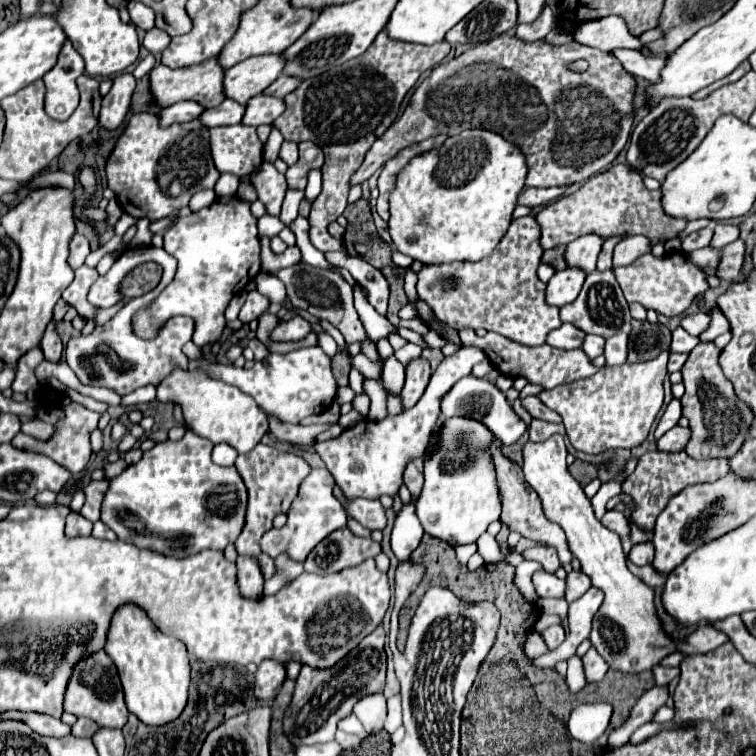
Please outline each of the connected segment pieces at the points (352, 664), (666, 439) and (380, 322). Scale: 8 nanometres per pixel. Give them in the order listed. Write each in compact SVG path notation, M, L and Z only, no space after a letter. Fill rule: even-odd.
M378 625L372 631L372 635L368 635L356 649L352 649L332 669L312 669L302 665L302 671L296 679L296 687L292 693L292 701L282 721L282 731L294 747L332 741L336 733L336 723L348 717L352 713L352 707L362 697L384 691L384 681L386 681L384 639L386 633L382 625Z
M676 425L657 440L656 447L660 451L684 451L688 439L690 439L690 429Z
M354 287L354 305L356 305L356 311L360 313L360 319L362 319L364 327L366 327L366 331L368 331L368 335L370 335L374 341L386 337L390 331L396 329L396 327L390 325L388 319L380 317L368 301L364 301L364 297L362 297L362 293L360 293L358 287Z

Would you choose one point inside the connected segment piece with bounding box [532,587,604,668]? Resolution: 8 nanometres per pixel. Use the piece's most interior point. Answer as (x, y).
(580, 614)

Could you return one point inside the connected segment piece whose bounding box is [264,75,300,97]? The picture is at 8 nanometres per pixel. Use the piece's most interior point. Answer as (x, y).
(282, 86)

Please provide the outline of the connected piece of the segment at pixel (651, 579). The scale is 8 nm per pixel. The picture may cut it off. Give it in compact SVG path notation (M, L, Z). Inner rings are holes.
M628 561L628 569L636 573L636 577L640 577L648 587L662 587L666 581L666 575L658 575L652 565L638 567L638 565L632 565L632 561Z

